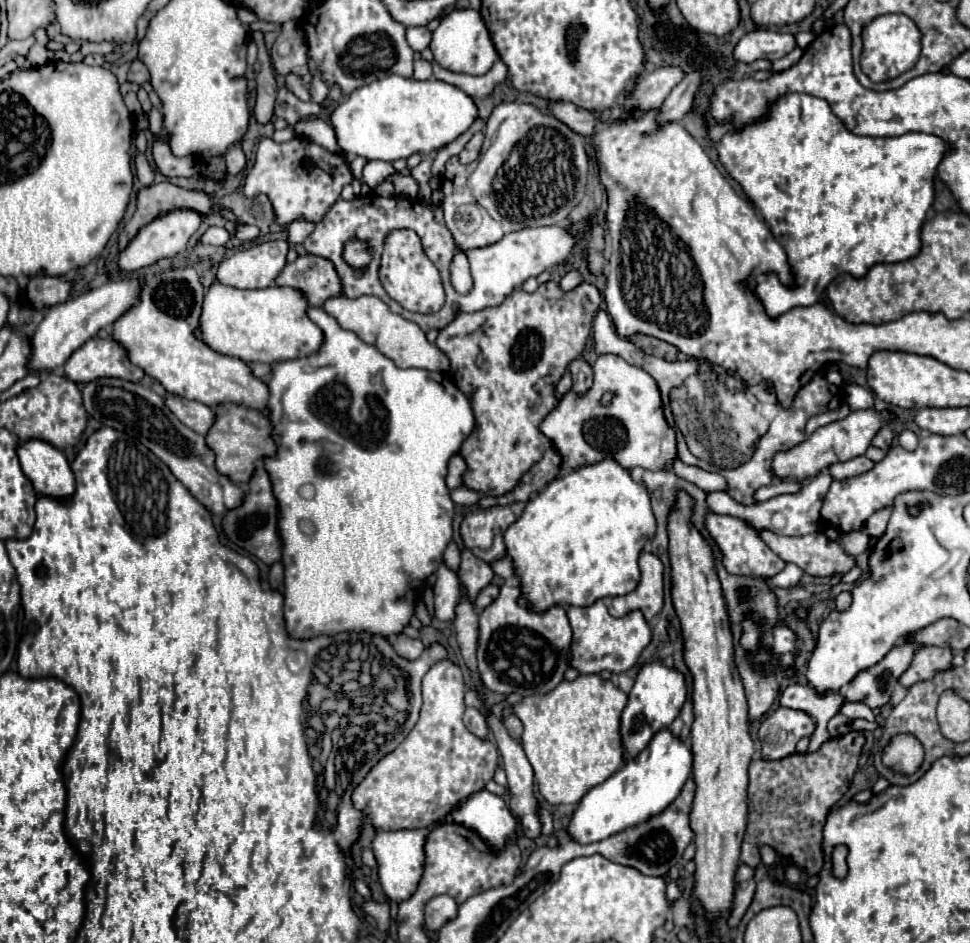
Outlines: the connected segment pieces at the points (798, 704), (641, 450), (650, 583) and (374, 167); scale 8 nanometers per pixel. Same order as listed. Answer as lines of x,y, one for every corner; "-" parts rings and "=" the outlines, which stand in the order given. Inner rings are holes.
791,684
783,690
779,696
781,706
803,710
816,722
816,729
811,736
807,753
817,751
823,742
827,742
831,736
827,732
827,722
841,710
841,706
847,702
845,696
839,690
829,690
819,694
813,686
801,686
=
615,354
599,356
597,362
593,364
593,368
595,368
595,382
593,382
593,388
589,390
589,394
577,396
573,392
567,392
561,398
561,402
555,406
555,410
551,410
549,416
541,424
541,432
551,438
551,442
555,444
559,454
563,456
561,468
563,470
567,470
567,468
575,470
575,468
581,468
587,464
601,462
605,458
617,460
627,470
633,466
641,466
647,470
673,468
673,462
677,458
677,440
675,440
675,430
665,420
661,392
659,392
655,378
649,372
645,372
643,368
631,366
-
605,392
613,394
611,406
601,406
601,402
599,402
=
643,550
639,556
639,568
639,586
625,596
615,596
609,600
609,612
613,616
641,610
645,618
651,620
663,608
663,562
659,556
=
369,160
362,171
362,180
372,190
375,190
387,176
395,173
395,169
391,166
391,162
383,162
383,160

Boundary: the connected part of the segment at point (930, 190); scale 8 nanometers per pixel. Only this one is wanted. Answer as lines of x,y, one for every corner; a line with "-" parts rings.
783,94
777,100
773,100
769,104
769,110
763,118
759,118
757,122
745,124
741,128
733,128
729,130
719,144
719,160
721,164
727,168
727,172
743,186
743,190
747,192
747,196
755,202
755,206
761,210
763,218
769,222
769,228
775,236
775,240
785,248
787,256
789,256
789,264
791,270
795,274
795,288
785,288
781,286
781,282
777,280
777,276
773,274
763,274
761,278
757,278
757,296
761,298
767,314
771,318
777,318
781,314
785,314
787,310
791,310
793,306
811,306
815,304
823,290
827,288
827,284
837,278
841,272
849,272
853,276
861,276
865,274
865,270
869,270
869,266
877,264
877,262
901,262
901,260
909,260
913,256
919,254
921,250
921,228
925,224
927,218
927,210
933,204
935,198
935,176
937,176
937,166
941,164
943,156
947,150
947,142
935,134
903,134
903,136
893,136
893,138
871,138
871,136
857,136
853,132
849,132
843,124
841,118
837,118
829,106
827,100
811,96
811,94

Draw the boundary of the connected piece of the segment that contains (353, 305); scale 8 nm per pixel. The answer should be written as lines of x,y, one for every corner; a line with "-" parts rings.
337,296
329,298
323,308
329,316
333,316
339,322
343,330
355,332
363,342
375,346
381,354
391,358
399,368
423,368
437,372
449,370
449,358
435,344
427,342
425,332
415,322
409,322
399,314
393,314
385,306
385,302
381,302
377,296
361,296
361,298

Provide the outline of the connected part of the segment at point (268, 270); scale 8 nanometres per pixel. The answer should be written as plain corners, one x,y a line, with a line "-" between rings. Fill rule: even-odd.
269,240
245,250
237,250
219,264
217,280
233,288
267,288
285,268
289,244

